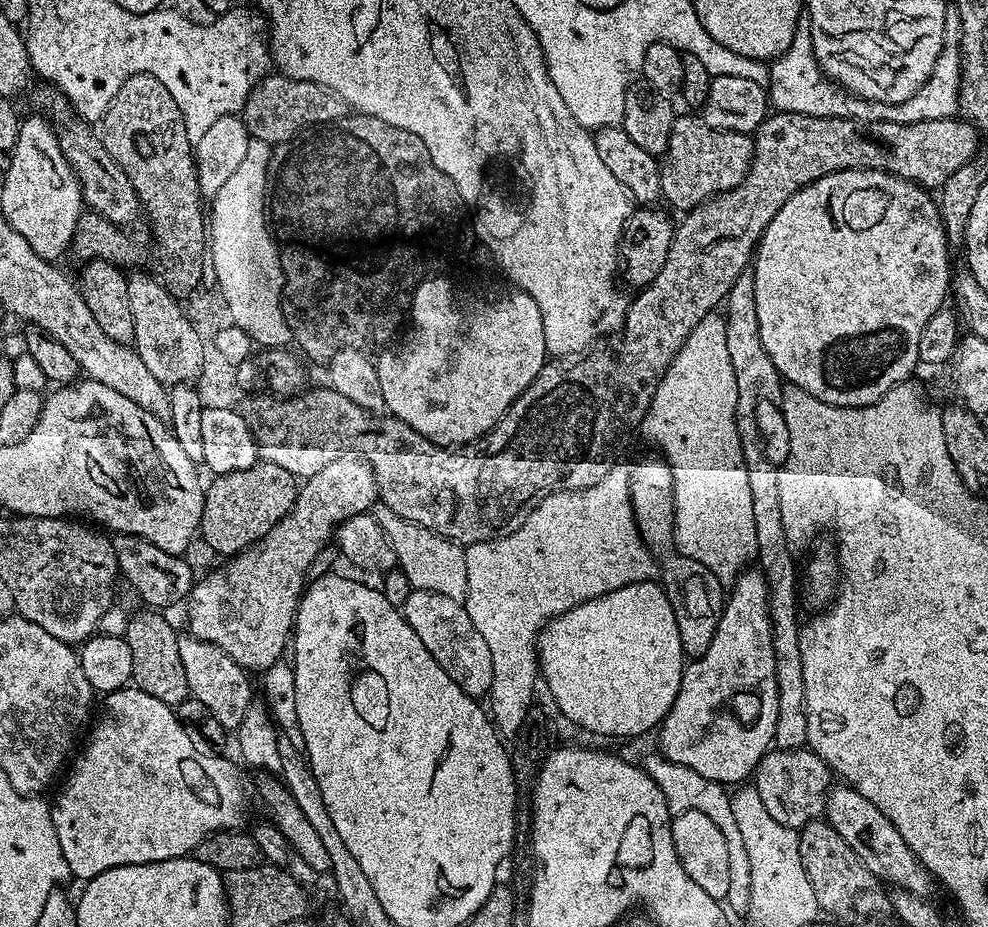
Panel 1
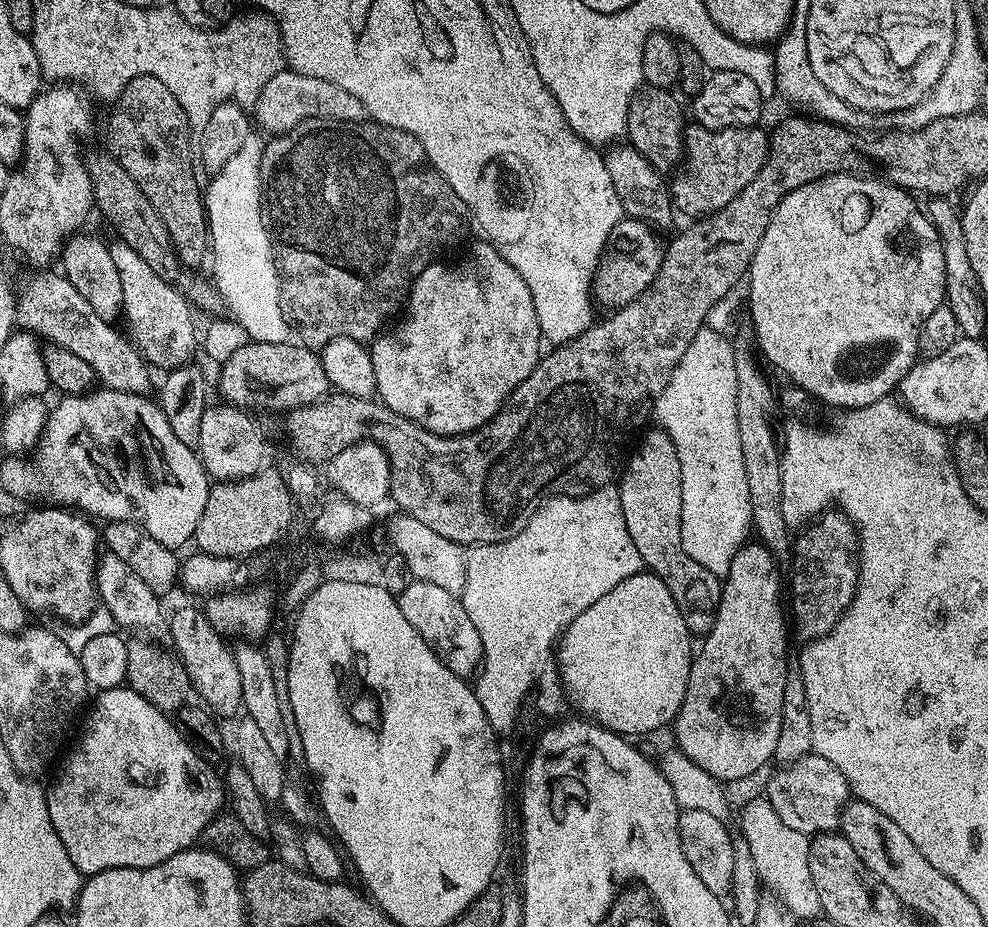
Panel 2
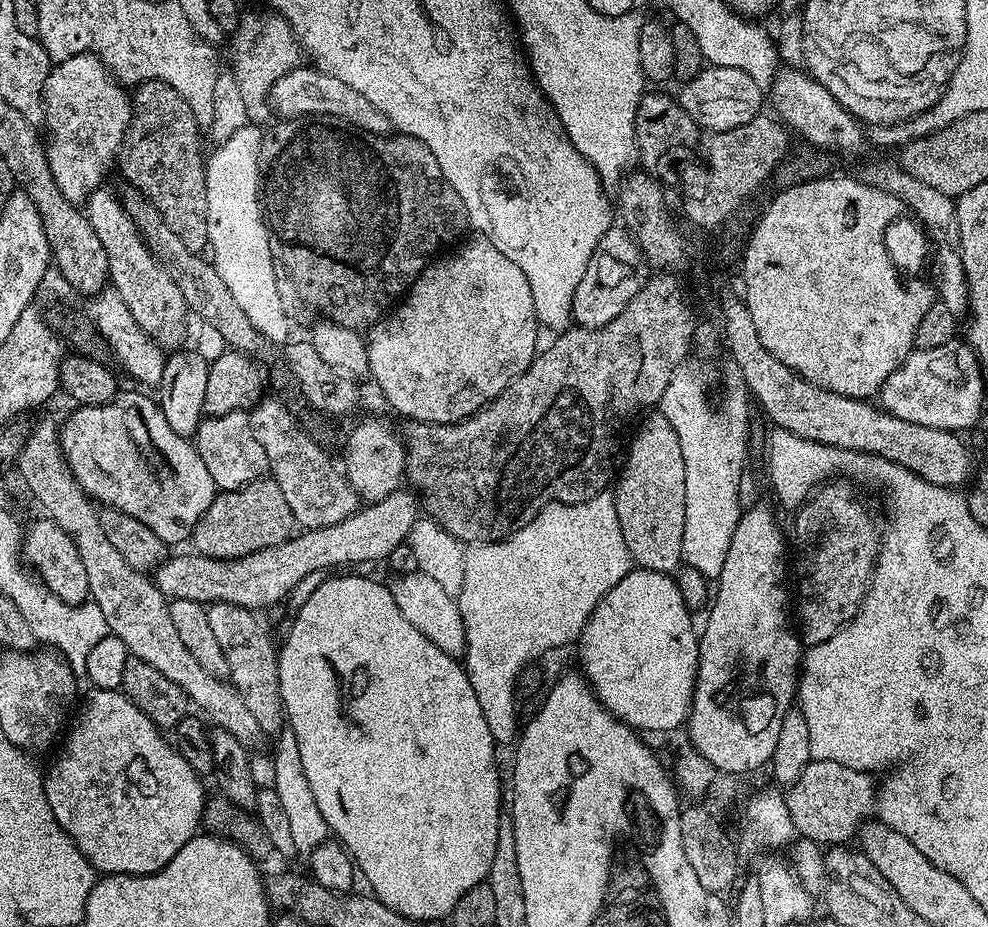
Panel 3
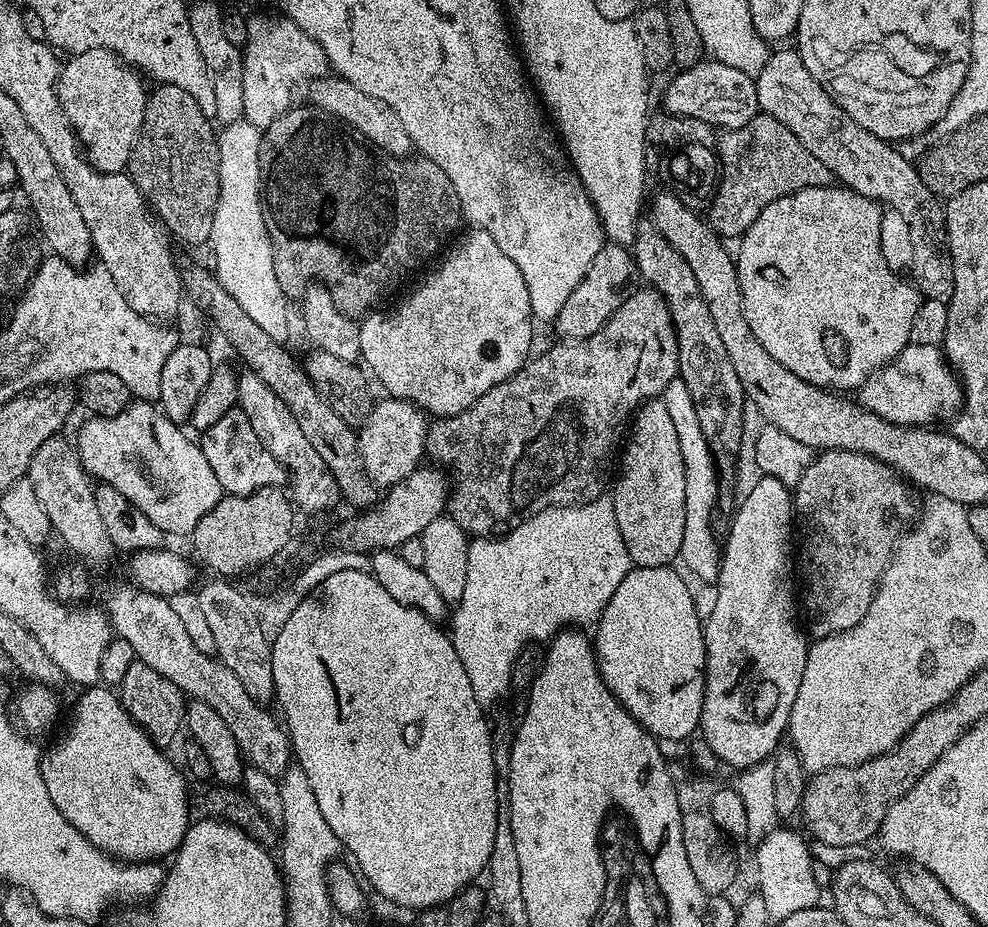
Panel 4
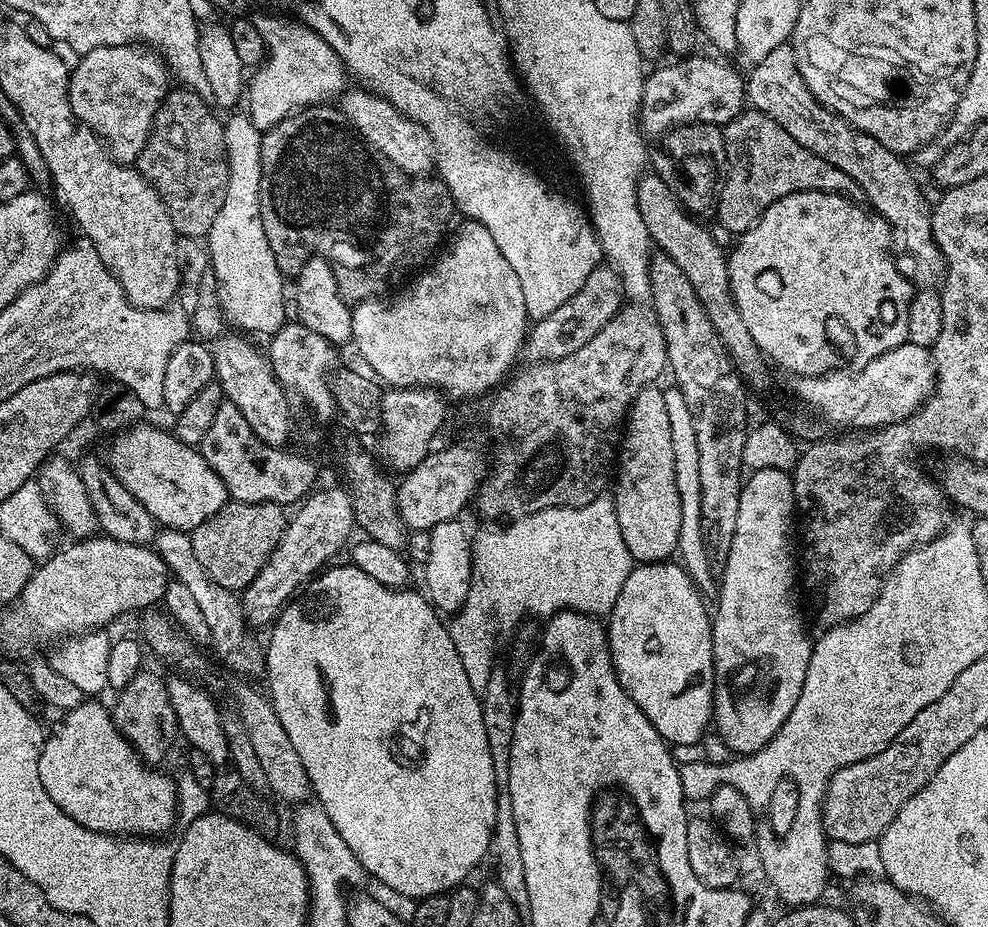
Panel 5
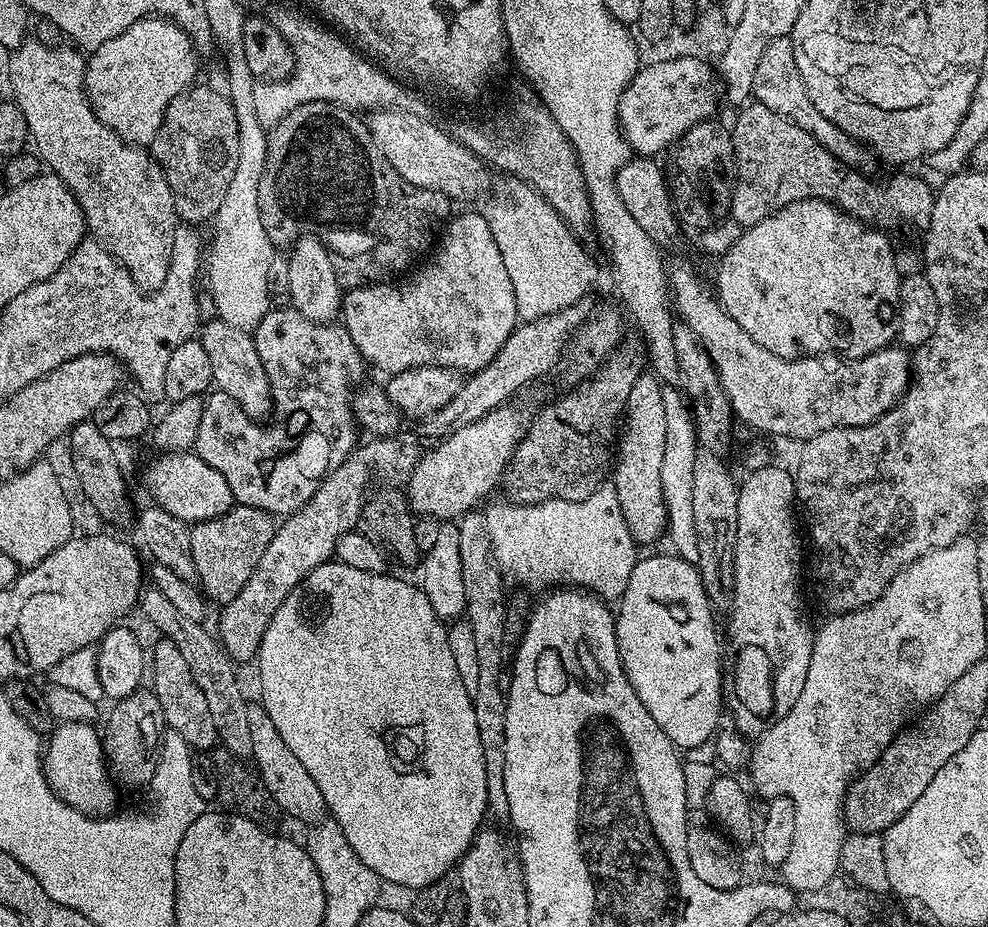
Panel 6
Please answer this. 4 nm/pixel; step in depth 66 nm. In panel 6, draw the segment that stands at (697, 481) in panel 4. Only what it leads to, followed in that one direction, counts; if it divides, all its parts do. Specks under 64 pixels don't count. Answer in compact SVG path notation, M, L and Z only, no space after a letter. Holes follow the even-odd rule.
M662 387L662 407L666 410L666 458L664 459L664 501L668 511L667 539L672 539L675 555L693 562L698 558L698 534L694 534L694 458L696 425L680 388Z

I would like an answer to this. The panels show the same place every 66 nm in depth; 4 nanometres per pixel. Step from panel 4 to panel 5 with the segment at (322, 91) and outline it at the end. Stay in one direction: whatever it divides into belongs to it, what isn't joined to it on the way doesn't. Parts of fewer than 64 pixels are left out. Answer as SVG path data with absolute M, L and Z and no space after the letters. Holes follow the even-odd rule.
M363 87L348 90L339 97L338 108L353 130L368 143L368 147L383 158L391 167L409 178L424 178L434 168L434 149L430 134L418 122L406 118L389 100L382 99Z

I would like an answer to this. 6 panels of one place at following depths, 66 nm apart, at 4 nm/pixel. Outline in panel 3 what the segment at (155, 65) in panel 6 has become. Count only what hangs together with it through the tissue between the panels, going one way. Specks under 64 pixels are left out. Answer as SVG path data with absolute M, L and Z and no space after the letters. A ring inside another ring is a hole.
M83 52L59 61L44 87L46 151L58 190L77 206L105 183L104 175L118 164L120 147L132 121L132 101L125 85L109 72L99 56Z

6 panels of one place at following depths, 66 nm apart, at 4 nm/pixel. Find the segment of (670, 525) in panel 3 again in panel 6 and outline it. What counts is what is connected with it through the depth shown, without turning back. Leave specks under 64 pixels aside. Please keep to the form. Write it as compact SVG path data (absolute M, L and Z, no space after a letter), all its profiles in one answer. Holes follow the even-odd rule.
M642 374L630 386L628 406L622 417L623 428L615 449L610 487L618 496L622 514L637 545L652 544L668 530L664 501L664 459L666 458L666 410L662 407L662 385L655 376Z

